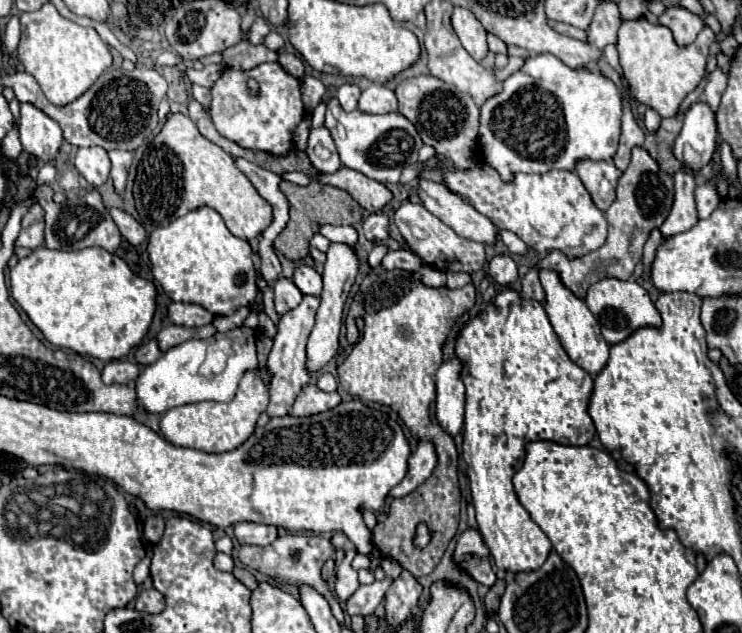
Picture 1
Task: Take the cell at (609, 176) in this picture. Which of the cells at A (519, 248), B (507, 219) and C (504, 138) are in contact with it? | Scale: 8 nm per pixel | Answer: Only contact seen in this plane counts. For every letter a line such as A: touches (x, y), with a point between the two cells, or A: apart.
A: apart
B: touches (588, 192)
C: touches (591, 160)

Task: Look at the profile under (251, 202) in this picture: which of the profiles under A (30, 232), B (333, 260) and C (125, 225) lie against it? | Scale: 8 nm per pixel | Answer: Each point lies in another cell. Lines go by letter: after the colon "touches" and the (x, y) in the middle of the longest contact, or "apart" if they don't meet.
A: apart
B: apart
C: touches (143, 226)

